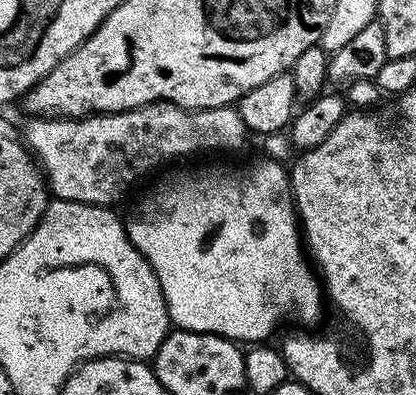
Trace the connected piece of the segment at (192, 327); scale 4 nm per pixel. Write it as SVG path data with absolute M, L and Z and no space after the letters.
M263 158L260 162L251 162L248 166L207 166L204 170L187 170L184 174L175 174L164 182L159 182L139 202L139 207L126 219L127 235L149 260L157 280L161 284L161 292L165 296L167 311L172 323L178 329L202 334L216 334L222 338L229 338L239 344L263 344L279 326L282 314L296 314L301 321L307 322L319 309L325 306L325 290L321 285L321 278L313 269L308 255L305 253L305 243L299 225L299 216L295 213L295 198L291 194L291 180L285 166L274 162L271 158Z

